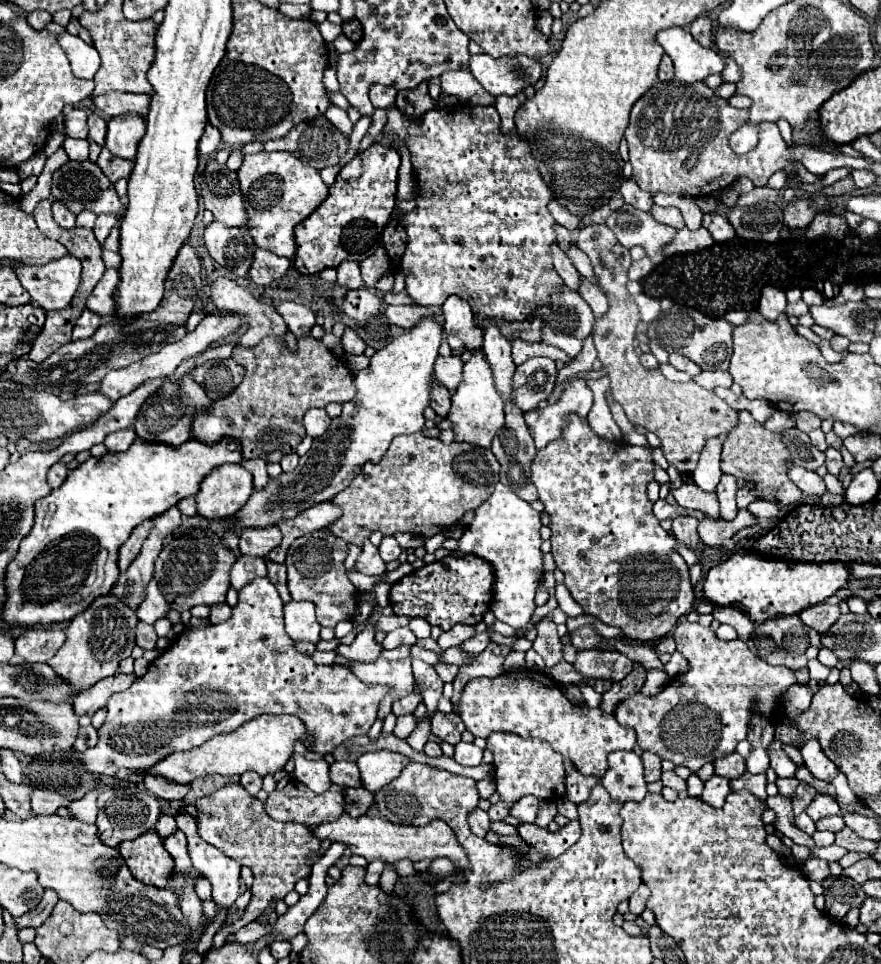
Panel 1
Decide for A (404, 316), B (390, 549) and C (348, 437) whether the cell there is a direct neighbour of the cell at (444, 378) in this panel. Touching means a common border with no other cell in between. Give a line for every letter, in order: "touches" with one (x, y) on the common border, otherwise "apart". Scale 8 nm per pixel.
A: apart
B: apart
C: touches (433, 368)

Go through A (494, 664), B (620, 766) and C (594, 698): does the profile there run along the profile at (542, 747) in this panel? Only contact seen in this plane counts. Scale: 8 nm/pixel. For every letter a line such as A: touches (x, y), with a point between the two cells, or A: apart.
A: apart
B: apart
C: apart

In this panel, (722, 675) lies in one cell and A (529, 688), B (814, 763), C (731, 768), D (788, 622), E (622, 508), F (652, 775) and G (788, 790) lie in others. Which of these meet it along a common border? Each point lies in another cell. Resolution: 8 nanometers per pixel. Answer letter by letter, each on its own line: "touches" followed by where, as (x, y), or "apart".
A: touches (626, 725)
B: apart
C: touches (724, 756)
D: touches (764, 660)
E: touches (676, 624)
F: touches (654, 753)
G: apart

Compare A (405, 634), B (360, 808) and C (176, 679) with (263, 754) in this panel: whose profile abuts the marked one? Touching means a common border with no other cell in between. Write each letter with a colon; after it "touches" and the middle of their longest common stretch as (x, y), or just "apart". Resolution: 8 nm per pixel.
A: apart
B: apart
C: touches (232, 730)

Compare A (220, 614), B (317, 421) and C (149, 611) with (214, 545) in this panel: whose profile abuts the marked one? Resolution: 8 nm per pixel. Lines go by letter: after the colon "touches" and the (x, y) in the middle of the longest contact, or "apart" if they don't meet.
A: touches (217, 604)
B: apart
C: touches (161, 592)

